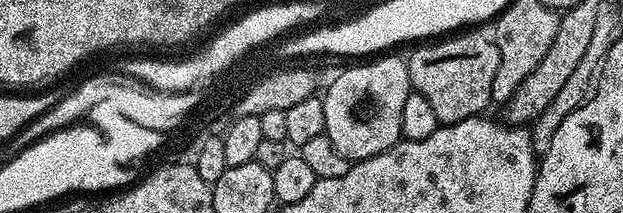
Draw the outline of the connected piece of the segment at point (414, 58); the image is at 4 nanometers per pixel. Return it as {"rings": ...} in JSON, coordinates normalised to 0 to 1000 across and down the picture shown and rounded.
{"rings":[[[743,146],[735,164],[717,164],[709,183],[693,188],[690,202],[668,207],[661,225],[668,230],[660,254],[652,254],[650,282],[661,423],[682,446],[682,465],[689,465],[706,587],[740,577],[754,549],[770,545],[780,516],[775,507],[790,488],[791,352],[798,352],[801,244],[787,169],[774,174],[769,155],[756,150],[762,146]]]}

